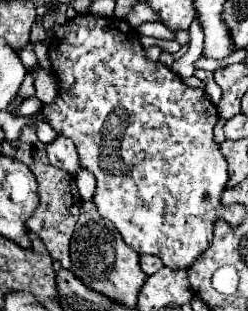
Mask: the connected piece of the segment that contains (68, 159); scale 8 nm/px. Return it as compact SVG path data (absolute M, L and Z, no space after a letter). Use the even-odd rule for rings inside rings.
M58 134L58 138L46 150L48 150L48 160L52 166L66 170L70 176L78 174L80 162L78 162L78 154L70 138L64 138Z

